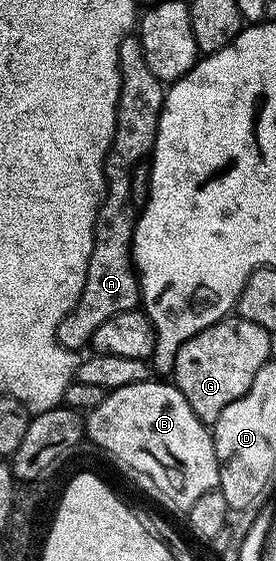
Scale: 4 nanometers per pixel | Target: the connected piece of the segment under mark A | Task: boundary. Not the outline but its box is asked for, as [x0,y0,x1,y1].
[56,35,166,352]

